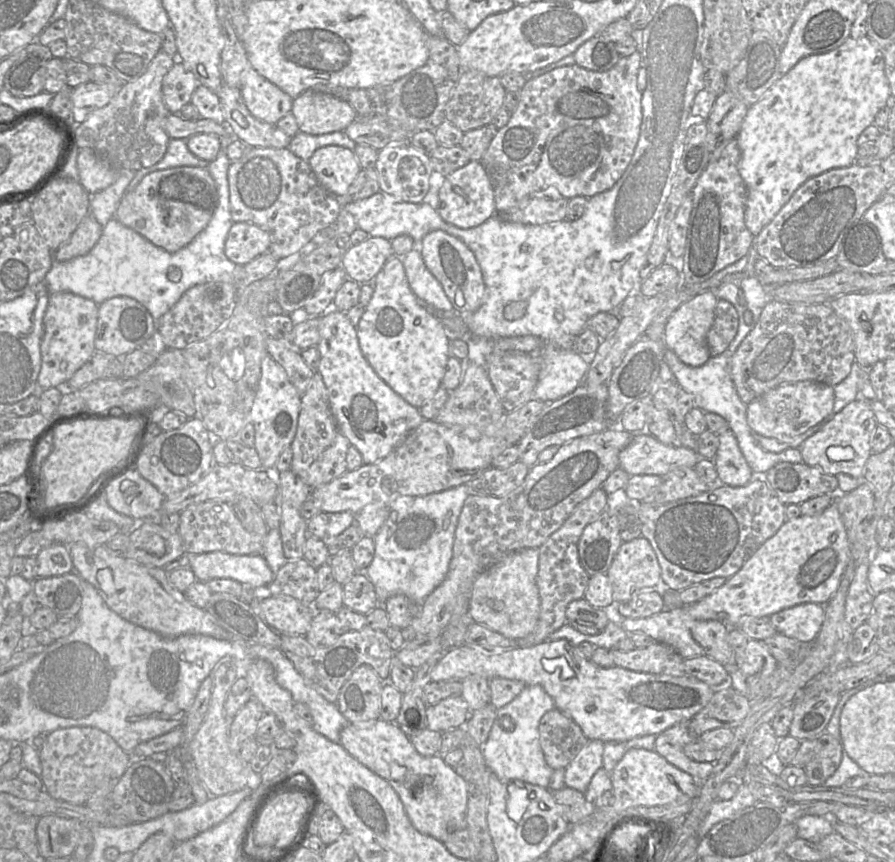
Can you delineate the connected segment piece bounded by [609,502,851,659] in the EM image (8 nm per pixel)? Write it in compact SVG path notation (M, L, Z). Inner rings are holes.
M831 503L820 515L801 515L786 520L779 530L765 541L744 563L741 569L728 578L724 585L700 601L646 618L622 618L617 608L612 611L610 621L618 623L627 633L642 632L672 647L682 658L689 659L704 655L704 649L696 642L690 632L690 623L695 620L719 620L727 627L734 627L744 616L770 617L781 610L804 604L826 604L837 591L842 575L849 563L851 546L836 503Z

